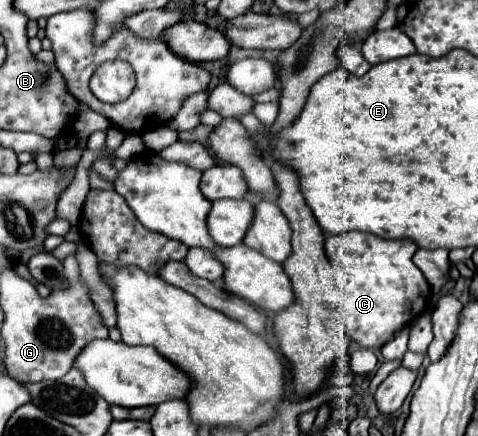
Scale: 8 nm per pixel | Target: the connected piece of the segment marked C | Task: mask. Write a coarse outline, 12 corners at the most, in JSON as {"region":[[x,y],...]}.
{"region":[[325,237],[347,335],[381,349],[429,301],[409,239]]}

